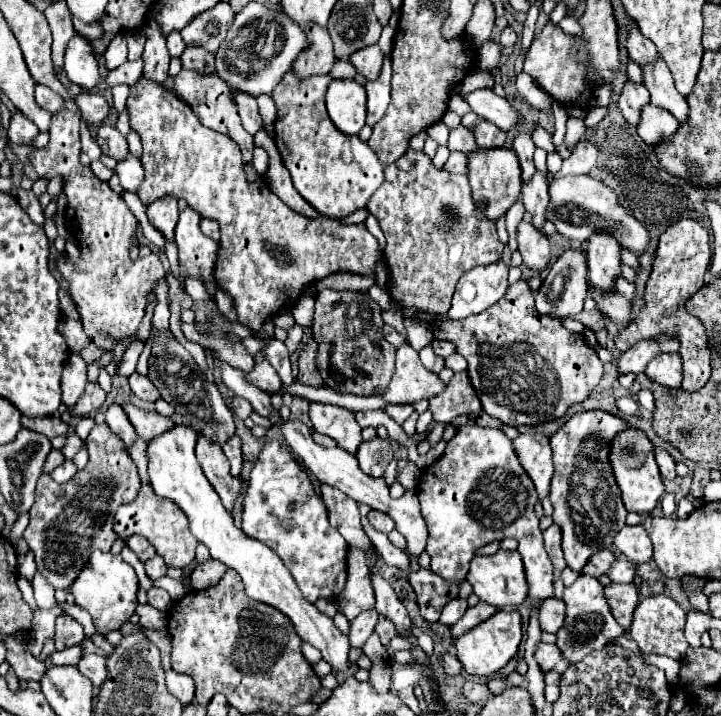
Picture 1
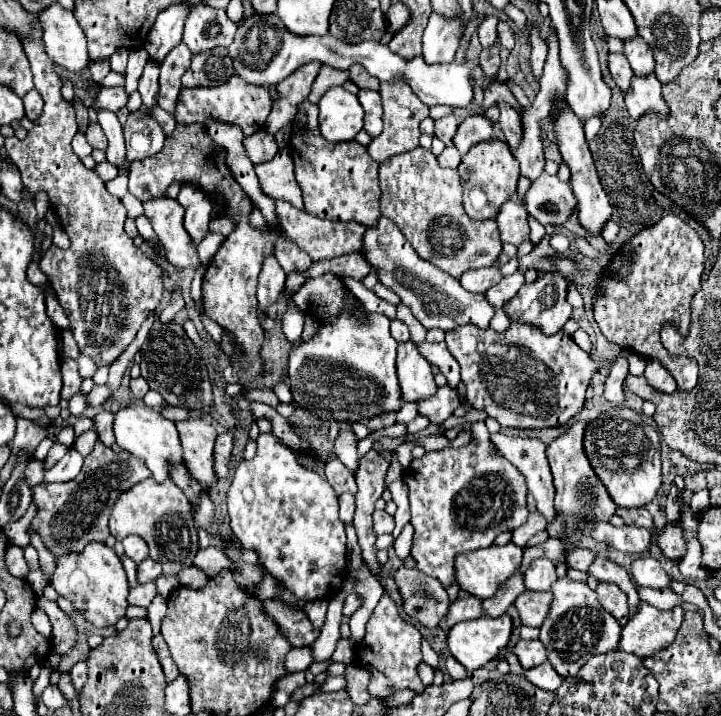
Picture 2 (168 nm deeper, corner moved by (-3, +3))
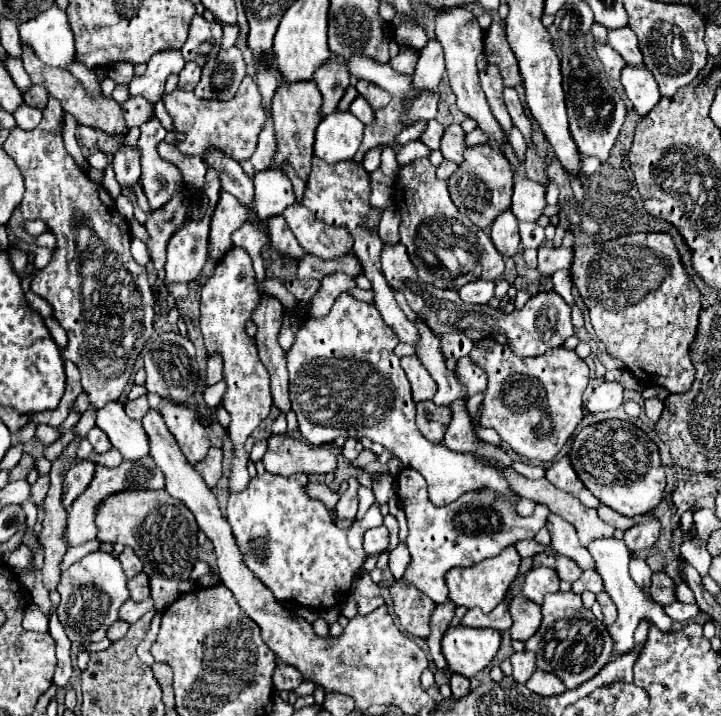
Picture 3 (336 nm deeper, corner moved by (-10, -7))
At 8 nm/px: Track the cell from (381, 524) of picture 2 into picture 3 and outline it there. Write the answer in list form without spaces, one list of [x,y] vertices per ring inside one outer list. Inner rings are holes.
[[[386,526],[370,528],[370,530],[366,530],[366,534],[364,534],[364,552],[366,552],[368,556],[380,554],[382,550],[388,548],[388,542],[390,542],[390,536],[388,536]]]

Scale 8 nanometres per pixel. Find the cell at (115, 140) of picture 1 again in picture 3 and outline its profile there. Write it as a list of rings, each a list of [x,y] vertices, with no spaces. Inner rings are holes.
[[[78,124],[78,132],[76,132],[76,138],[82,146],[86,148],[92,148],[96,144],[96,130],[94,128],[88,128],[88,126],[82,126]]]

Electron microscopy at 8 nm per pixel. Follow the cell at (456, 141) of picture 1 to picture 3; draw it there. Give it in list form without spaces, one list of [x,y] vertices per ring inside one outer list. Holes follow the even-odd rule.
[[[428,120],[426,128],[420,136],[420,140],[430,148],[430,150],[438,150],[440,148],[440,136],[444,134],[444,126],[438,124],[436,120]]]

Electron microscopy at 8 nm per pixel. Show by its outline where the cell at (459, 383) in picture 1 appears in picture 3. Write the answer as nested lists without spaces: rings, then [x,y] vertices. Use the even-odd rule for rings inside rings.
[[[432,400],[416,404],[416,426],[422,436],[434,444],[440,444],[450,424],[452,412],[448,406],[436,406]]]

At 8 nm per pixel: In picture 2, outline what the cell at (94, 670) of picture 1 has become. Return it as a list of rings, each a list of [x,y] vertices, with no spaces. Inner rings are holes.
[[[85,658],[79,660],[79,662],[71,668],[71,678],[73,678],[75,688],[81,688],[81,686],[87,682],[87,662],[85,662]]]

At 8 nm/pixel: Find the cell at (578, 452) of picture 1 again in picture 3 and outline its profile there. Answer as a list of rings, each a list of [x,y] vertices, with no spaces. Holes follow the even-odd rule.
[[[564,456],[558,462],[552,464],[552,468],[546,470],[546,478],[560,490],[566,490],[570,494],[574,494],[582,504],[596,508],[596,504],[600,504],[596,500],[596,496],[592,496],[592,492],[588,492],[588,488],[584,488],[584,484],[580,482],[580,478],[576,476],[576,472],[570,466],[570,460]]]

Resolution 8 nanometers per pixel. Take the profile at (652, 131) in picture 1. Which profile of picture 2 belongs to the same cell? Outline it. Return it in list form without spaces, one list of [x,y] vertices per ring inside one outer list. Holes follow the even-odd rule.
[[[633,78],[633,90],[625,94],[625,106],[631,118],[639,120],[645,114],[669,118],[669,106],[661,94],[661,82],[653,78]]]

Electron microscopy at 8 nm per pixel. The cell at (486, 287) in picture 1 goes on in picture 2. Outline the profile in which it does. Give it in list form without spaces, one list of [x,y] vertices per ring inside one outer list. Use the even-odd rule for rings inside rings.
[[[489,266],[489,268],[475,268],[465,272],[461,278],[461,286],[469,292],[475,294],[487,294],[487,290],[495,284],[499,284],[503,280],[503,274],[497,266]]]

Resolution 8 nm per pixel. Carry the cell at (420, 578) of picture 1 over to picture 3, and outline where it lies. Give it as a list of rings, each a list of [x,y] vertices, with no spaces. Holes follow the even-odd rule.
[[[404,580],[394,582],[390,586],[390,596],[394,602],[394,612],[404,630],[410,636],[426,638],[430,632],[428,630],[430,614],[436,604],[428,600],[428,596],[424,596],[422,592],[416,592],[416,588],[412,588],[410,584],[404,584]]]

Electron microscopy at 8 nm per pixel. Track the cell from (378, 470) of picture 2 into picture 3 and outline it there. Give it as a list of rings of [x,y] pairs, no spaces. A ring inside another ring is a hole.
[[[374,474],[372,490],[376,494],[376,502],[386,504],[388,498],[396,496],[396,478],[392,474]]]

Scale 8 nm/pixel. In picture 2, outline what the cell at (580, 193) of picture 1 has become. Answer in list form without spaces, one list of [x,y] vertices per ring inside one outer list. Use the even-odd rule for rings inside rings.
[[[541,174],[541,178],[531,184],[525,196],[525,206],[541,224],[553,226],[563,226],[577,214],[577,198],[571,184],[549,174]]]

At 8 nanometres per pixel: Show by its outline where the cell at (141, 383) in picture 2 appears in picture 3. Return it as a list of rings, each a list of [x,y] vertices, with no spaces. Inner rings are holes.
[[[140,396],[140,398],[136,398],[136,400],[126,400],[124,402],[124,410],[126,410],[126,414],[132,418],[132,420],[142,420],[142,416],[144,416],[144,412],[148,412],[148,400],[146,400],[146,396]]]

